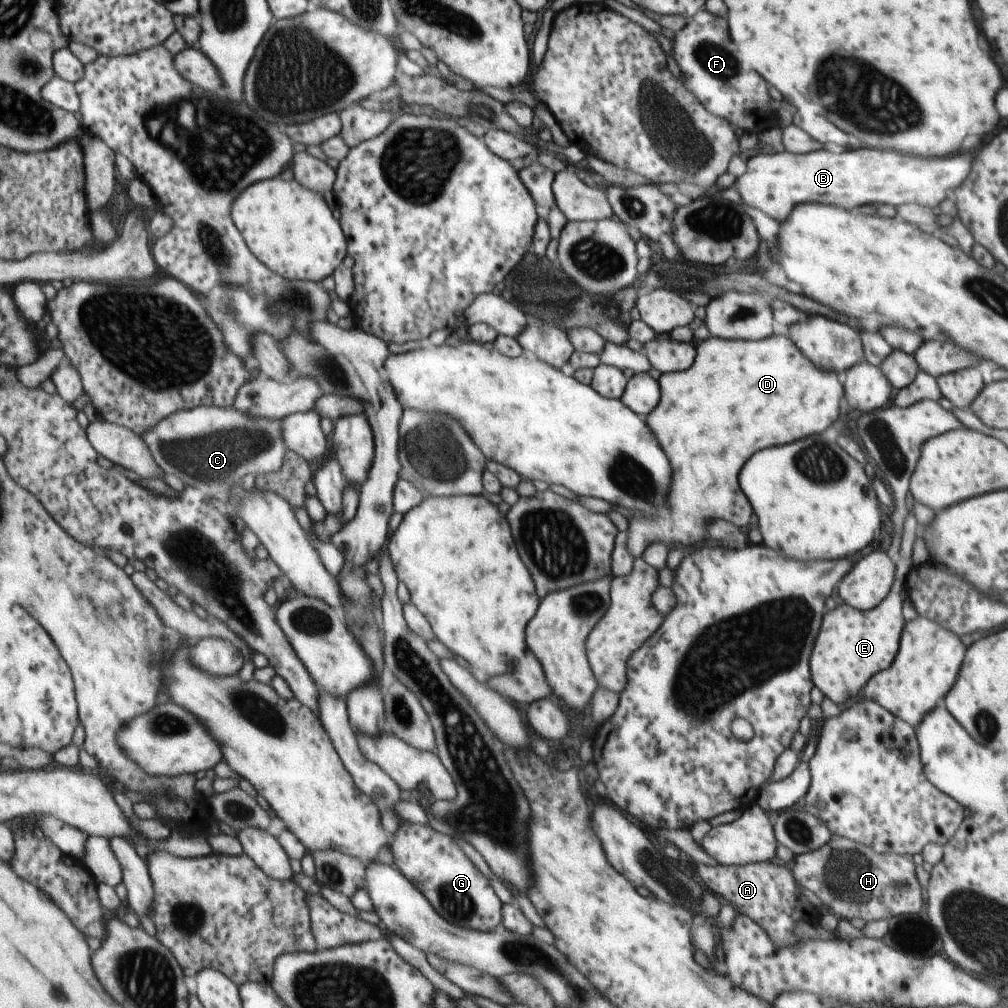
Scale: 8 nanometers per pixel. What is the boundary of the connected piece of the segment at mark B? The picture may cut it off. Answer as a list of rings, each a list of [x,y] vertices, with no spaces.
[[[847,148],[840,154],[831,153],[823,149],[811,151],[802,155],[787,152],[766,151],[765,154],[751,156],[747,160],[747,170],[743,176],[735,178],[733,186],[739,192],[741,200],[747,206],[753,206],[767,214],[769,218],[783,222],[789,212],[798,204],[817,203],[822,205],[833,205],[843,210],[855,209],[862,204],[891,204],[899,207],[903,203],[915,203],[927,208],[933,208],[945,197],[949,196],[951,190],[959,187],[962,180],[969,172],[969,156],[944,156],[944,157],[914,157],[903,153],[889,152],[879,149],[850,149]]]

